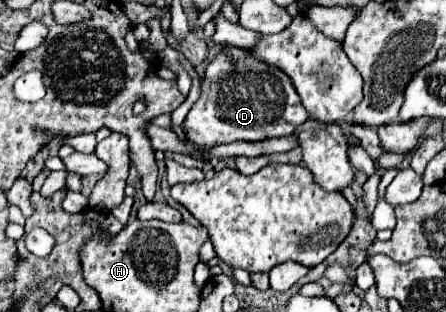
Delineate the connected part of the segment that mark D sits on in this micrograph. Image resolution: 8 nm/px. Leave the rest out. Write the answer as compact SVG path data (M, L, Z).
M222 49L220 55L206 67L206 75L202 79L202 95L190 109L184 119L184 131L190 141L198 147L212 147L216 143L232 143L232 141L262 141L272 137L288 137L288 135L272 135L272 133L294 133L298 125L308 119L306 109L300 103L300 97L292 85L292 81L276 67L270 67L262 61L252 59L242 49Z

